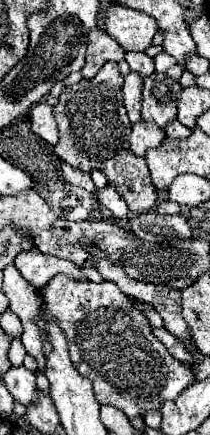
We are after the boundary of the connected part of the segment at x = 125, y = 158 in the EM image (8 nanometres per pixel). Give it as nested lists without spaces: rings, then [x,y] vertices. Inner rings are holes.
[[[105,63],[93,79],[83,79],[77,85],[65,87],[59,103],[53,107],[53,117],[59,127],[55,155],[87,175],[91,175],[95,169],[103,171],[107,183],[113,185],[129,205],[129,211],[133,215],[141,215],[155,207],[157,191],[151,183],[145,157],[135,157],[129,149],[131,121],[123,105],[121,89],[123,75],[117,63]]]

